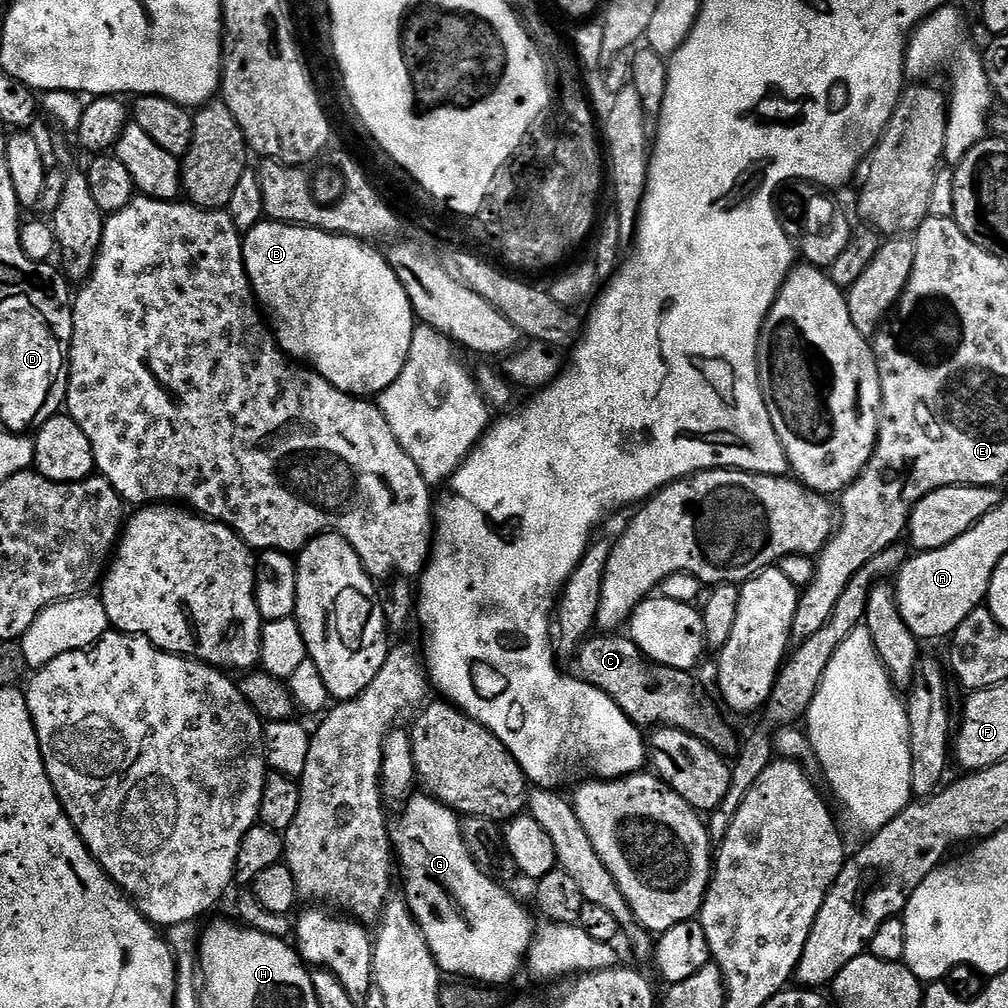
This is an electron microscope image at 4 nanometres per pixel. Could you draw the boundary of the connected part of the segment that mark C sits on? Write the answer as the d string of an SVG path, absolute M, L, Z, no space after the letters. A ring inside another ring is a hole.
M592 634L588 636L581 645L579 652L576 653L574 661L574 668L577 668L575 671L578 673L579 679L585 680L590 686L597 688L605 697L609 696L624 711L624 716L628 719L625 721L631 722L635 727L641 730L655 730L659 727L677 728L683 732L688 732L702 742L706 742L721 756L725 758L735 757L740 751L741 737L736 737L735 730L730 728L723 718L716 714L711 704L696 689L695 675L692 672L679 672L673 668L651 666L641 659L639 646L627 635L620 635L624 634Z

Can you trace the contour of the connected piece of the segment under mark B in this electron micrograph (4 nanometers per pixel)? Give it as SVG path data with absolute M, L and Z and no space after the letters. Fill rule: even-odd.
M261 222L255 224L253 228L243 237L244 242L244 269L248 275L249 282L252 283L252 291L258 301L259 307L263 309L269 317L276 316L280 325L275 325L274 335L280 348L287 356L291 356L297 362L303 362L312 371L316 372L326 382L330 382L338 390L347 392L350 396L361 398L372 398L388 389L402 374L406 366L406 358L410 354L410 338L417 326L418 320L412 311L412 303L402 286L398 282L398 274L388 265L388 257L383 251L375 252L371 243L357 240L354 236L336 236L332 232L323 232L317 228L301 228L294 224L282 224L279 222Z

